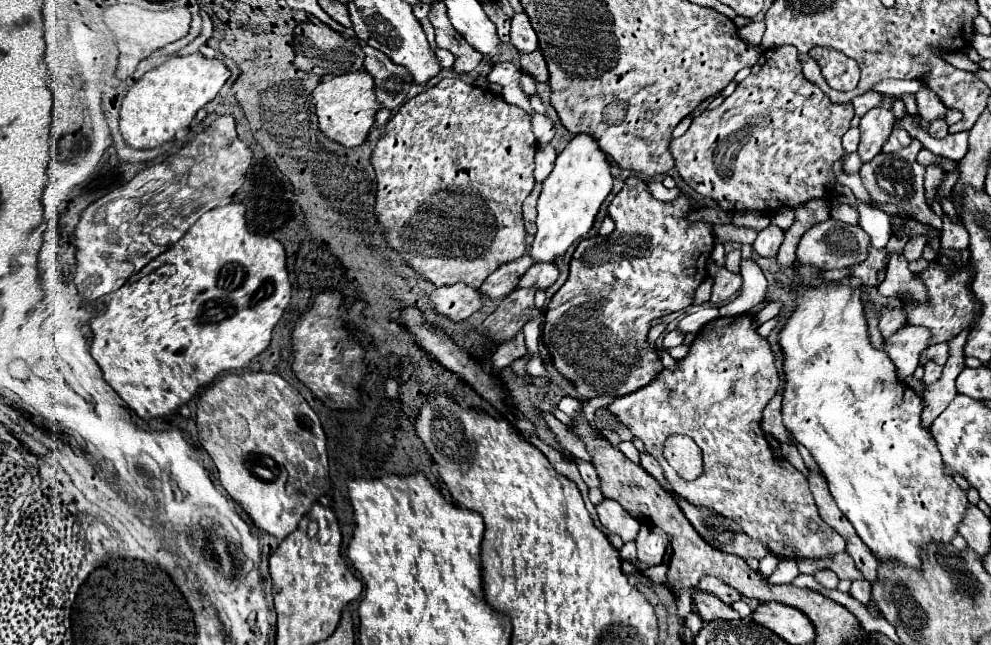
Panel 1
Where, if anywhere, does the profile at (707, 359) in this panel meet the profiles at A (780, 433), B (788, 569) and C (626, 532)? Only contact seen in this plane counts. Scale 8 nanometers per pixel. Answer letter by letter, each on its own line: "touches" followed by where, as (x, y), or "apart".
A: touches (764, 410)
B: touches (788, 558)
C: apart

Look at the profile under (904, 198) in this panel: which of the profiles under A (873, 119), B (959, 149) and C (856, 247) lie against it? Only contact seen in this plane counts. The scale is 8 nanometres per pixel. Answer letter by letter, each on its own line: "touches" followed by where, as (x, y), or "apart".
A: touches (872, 158)
B: touches (919, 140)
C: apart

